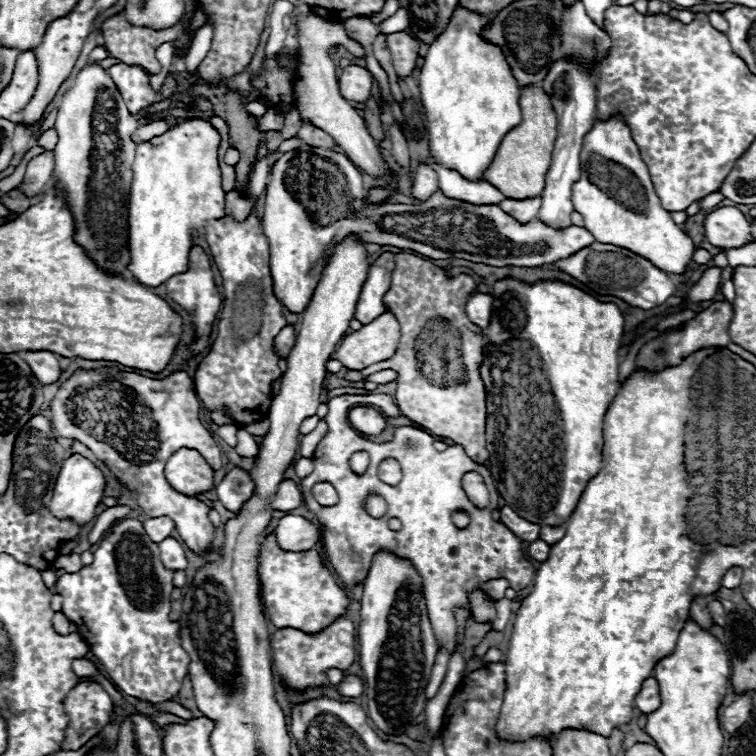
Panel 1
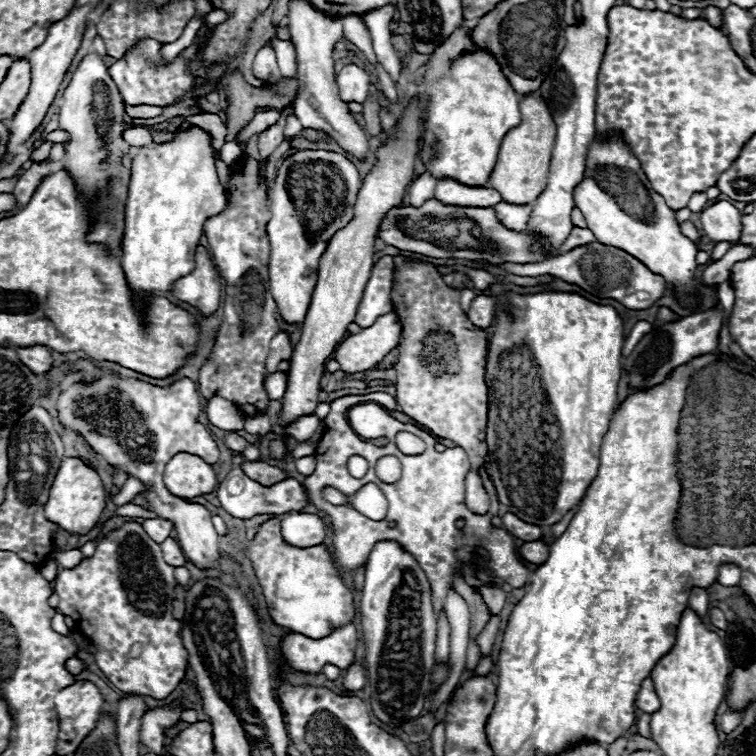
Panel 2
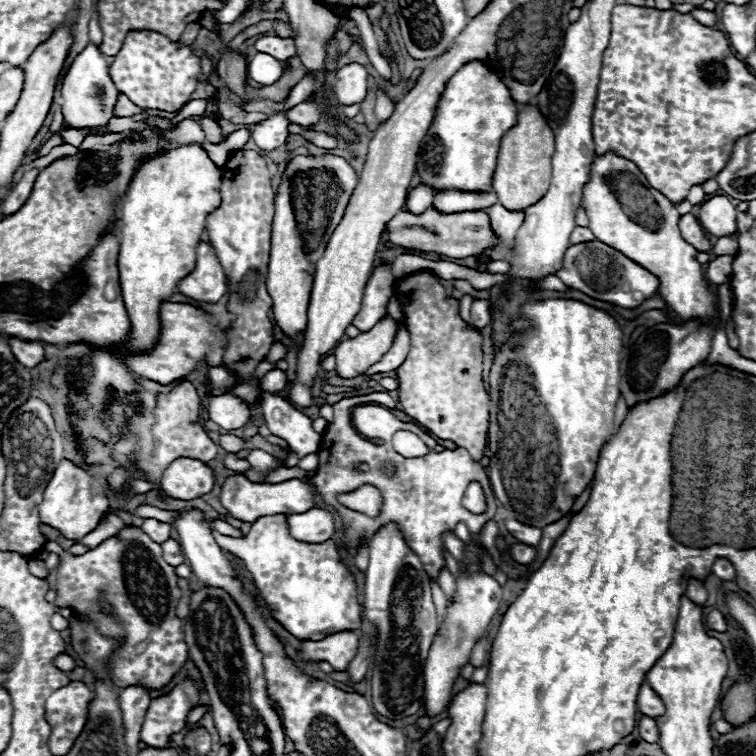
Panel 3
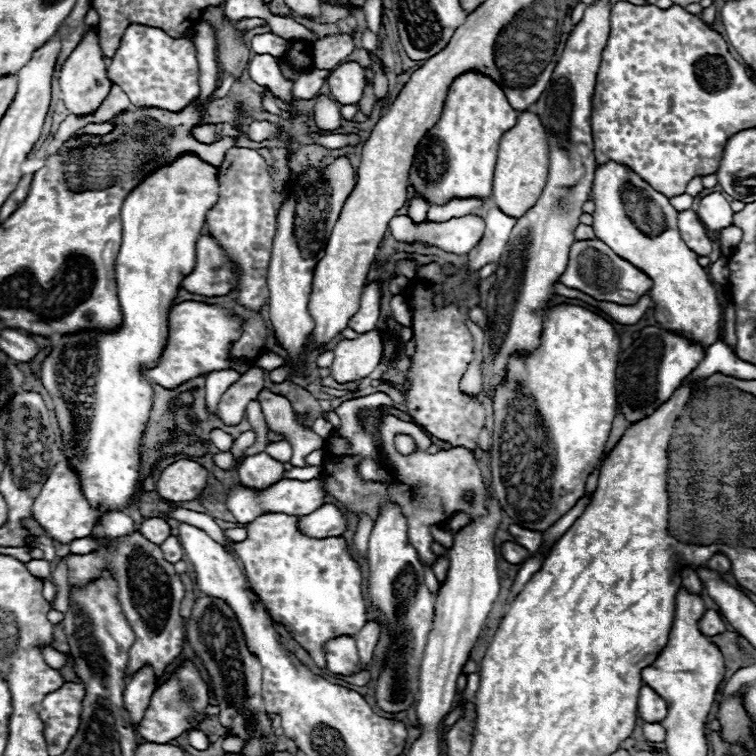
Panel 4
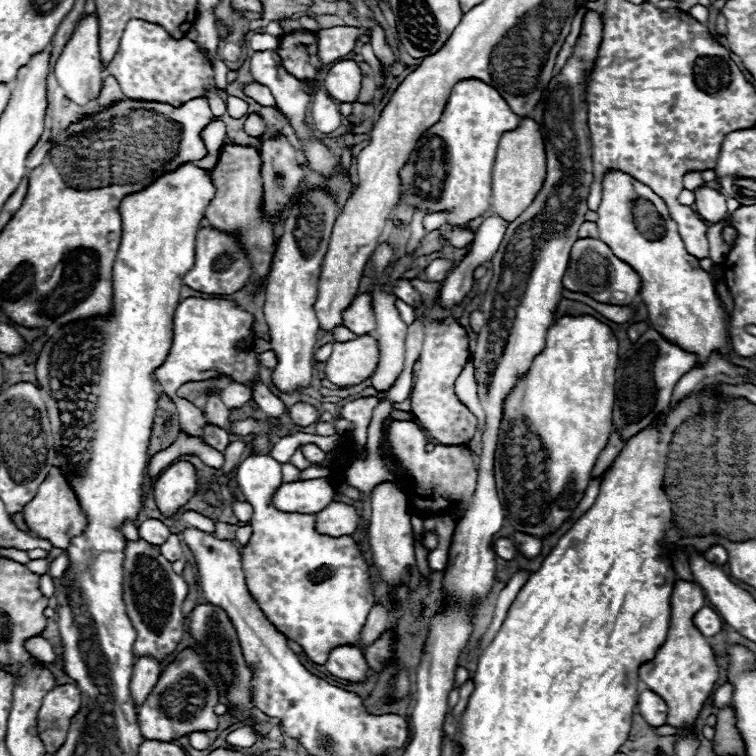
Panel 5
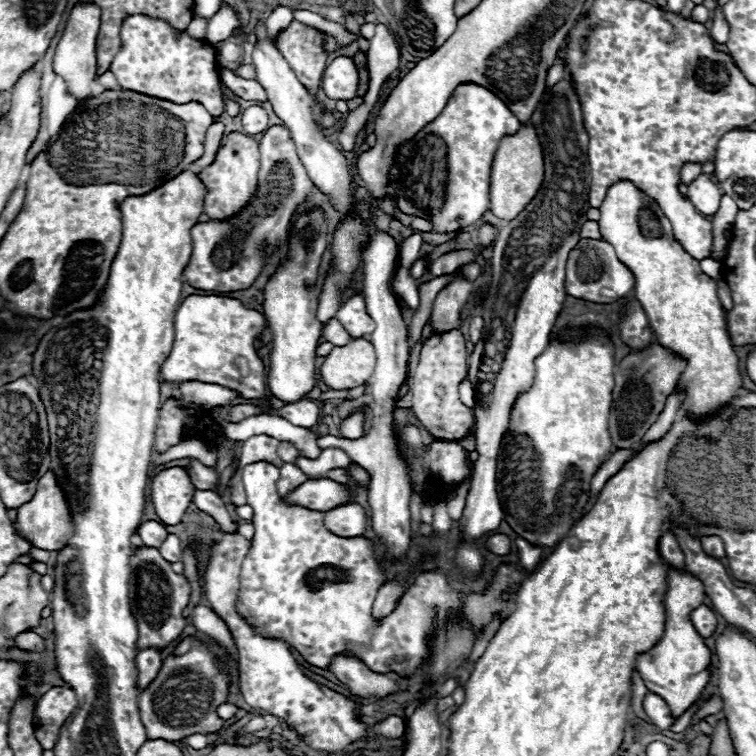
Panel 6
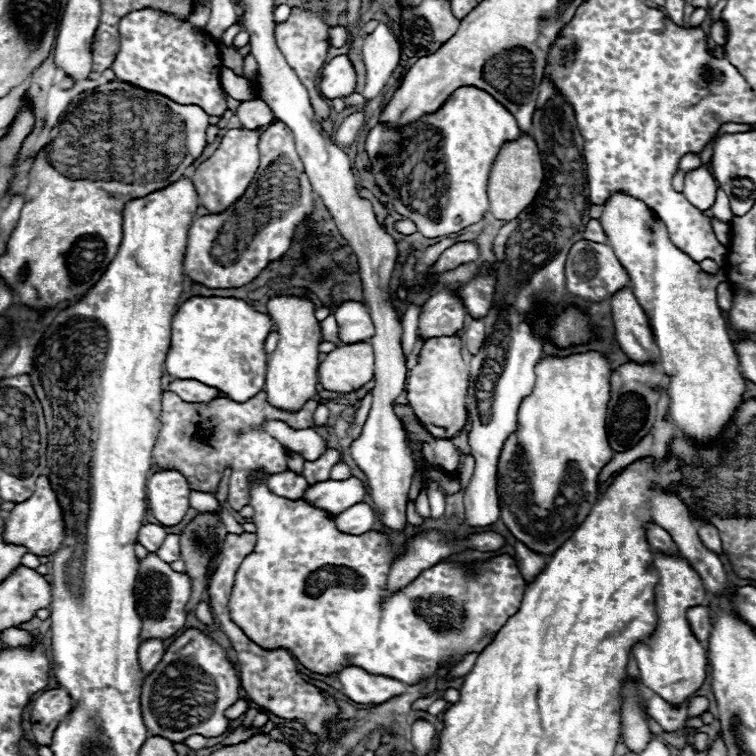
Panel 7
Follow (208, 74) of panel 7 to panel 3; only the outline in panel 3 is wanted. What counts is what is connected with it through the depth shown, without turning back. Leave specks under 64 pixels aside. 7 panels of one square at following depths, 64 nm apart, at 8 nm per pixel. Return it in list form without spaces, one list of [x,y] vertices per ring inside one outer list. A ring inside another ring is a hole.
[[[132,30],[126,34],[126,40],[114,56],[108,72],[116,88],[138,108],[176,112],[188,102],[190,94],[198,86],[200,60],[190,46],[180,46],[180,42],[172,42],[160,32]]]

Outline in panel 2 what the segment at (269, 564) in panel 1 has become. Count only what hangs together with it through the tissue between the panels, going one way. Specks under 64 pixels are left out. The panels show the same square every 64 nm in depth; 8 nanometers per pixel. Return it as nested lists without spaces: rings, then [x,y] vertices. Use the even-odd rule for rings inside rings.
[[[276,516],[258,526],[254,538],[248,542],[246,556],[262,586],[270,616],[278,626],[308,638],[324,638],[332,630],[352,622],[356,614],[354,596],[342,580],[326,544],[310,548],[286,544],[280,532],[280,518]]]

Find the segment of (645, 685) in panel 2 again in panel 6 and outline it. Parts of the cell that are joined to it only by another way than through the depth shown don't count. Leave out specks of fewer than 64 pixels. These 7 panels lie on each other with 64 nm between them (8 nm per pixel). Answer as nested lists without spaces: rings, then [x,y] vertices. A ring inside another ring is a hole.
[[[648,694],[644,698],[644,710],[660,730],[668,730],[676,722],[676,718],[670,714],[670,708],[666,706],[666,702],[656,694]]]

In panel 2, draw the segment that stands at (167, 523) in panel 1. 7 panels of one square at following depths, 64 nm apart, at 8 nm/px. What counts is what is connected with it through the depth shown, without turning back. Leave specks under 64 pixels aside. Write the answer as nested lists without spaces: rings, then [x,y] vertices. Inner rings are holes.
[[[148,518],[142,522],[142,528],[148,532],[148,536],[152,536],[152,540],[162,544],[170,536],[174,526],[172,526],[172,522],[168,522],[164,518]]]

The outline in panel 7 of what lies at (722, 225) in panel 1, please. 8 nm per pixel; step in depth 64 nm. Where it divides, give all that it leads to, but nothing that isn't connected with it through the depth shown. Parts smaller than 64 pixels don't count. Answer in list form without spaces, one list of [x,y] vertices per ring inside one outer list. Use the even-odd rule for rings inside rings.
[[[700,166],[696,170],[690,170],[690,172],[684,174],[682,194],[696,208],[708,210],[708,208],[712,208],[714,198],[716,198],[716,180],[708,172],[708,168],[704,168],[704,166]]]

